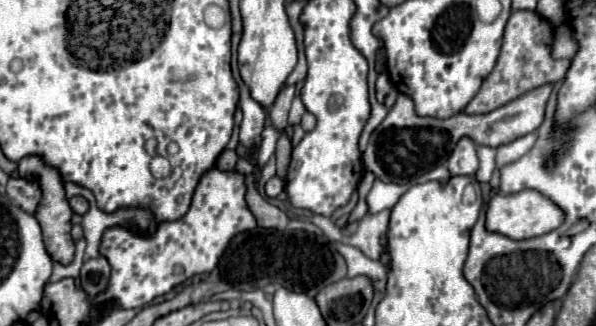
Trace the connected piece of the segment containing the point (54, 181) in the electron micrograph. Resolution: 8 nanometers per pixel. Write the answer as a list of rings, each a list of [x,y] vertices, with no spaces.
[[[27,156],[27,158],[21,158],[21,162],[19,162],[19,174],[25,176],[25,178],[37,178],[39,180],[41,190],[43,190],[43,200],[41,200],[37,212],[35,212],[35,218],[41,224],[45,248],[55,262],[69,264],[73,260],[73,252],[75,252],[75,244],[73,244],[71,234],[69,234],[73,212],[71,212],[69,202],[65,198],[65,188],[63,188],[63,180],[61,180],[59,170],[55,170],[53,166],[47,166],[43,162],[43,158],[39,158],[39,156]]]

